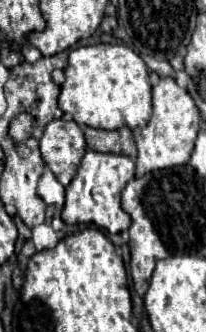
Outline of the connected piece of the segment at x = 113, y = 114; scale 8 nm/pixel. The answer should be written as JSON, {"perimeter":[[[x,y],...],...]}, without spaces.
{"perimeter":[[[91,45],[69,53],[65,83],[61,85],[59,107],[69,113],[77,125],[95,129],[143,127],[151,117],[151,81],[145,61],[127,45]]]}

